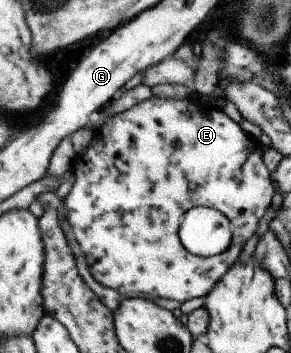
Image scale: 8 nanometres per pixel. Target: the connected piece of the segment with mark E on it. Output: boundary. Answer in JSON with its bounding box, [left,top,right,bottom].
[63,96,275,302]

